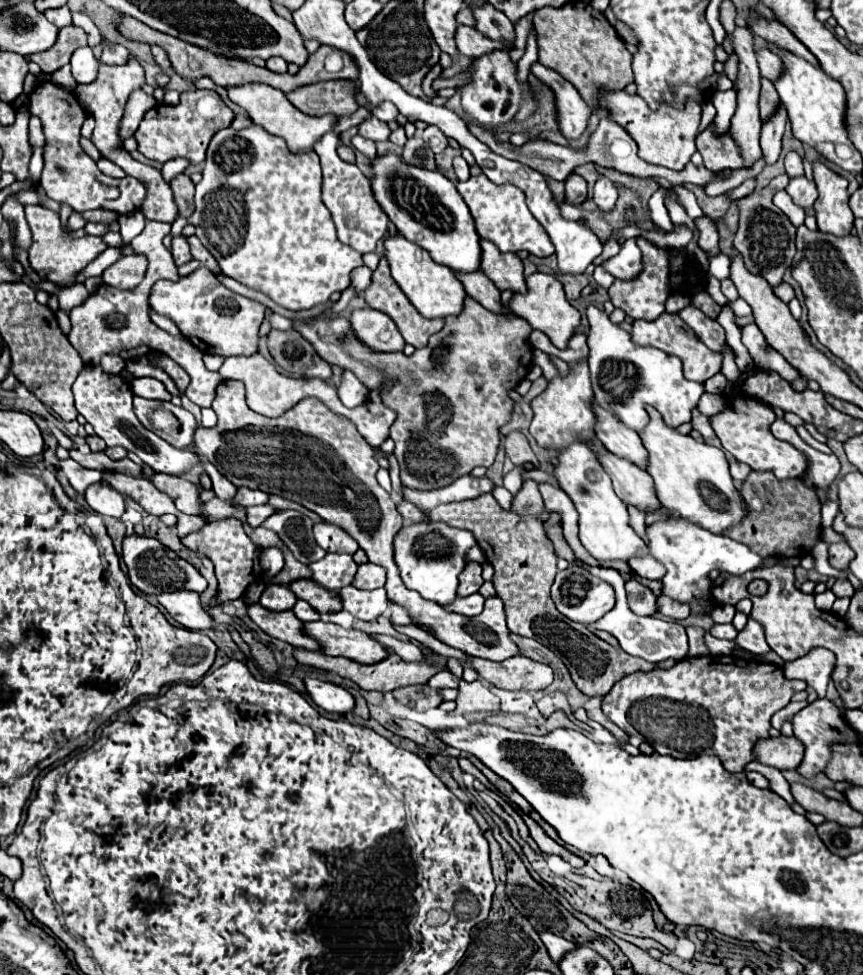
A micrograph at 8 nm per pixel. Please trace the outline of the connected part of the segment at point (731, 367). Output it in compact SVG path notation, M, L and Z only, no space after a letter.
M732 349L724 351L722 355L724 355L722 375L724 375L728 381L736 381L736 379L740 377L740 371L738 371L738 367L736 367L736 363L734 363L734 353L732 353Z

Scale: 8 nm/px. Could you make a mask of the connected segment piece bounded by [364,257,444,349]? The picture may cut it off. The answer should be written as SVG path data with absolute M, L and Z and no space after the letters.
M384 257L380 259L378 269L372 273L372 283L370 283L370 287L364 291L364 299L366 299L366 303L368 303L372 309L378 309L378 311L386 313L386 315L396 323L396 327L400 329L404 341L406 341L408 345L414 345L416 349L426 347L430 335L438 333L438 331L444 327L444 319L424 319L424 317L414 309L414 305L404 297L402 289L398 289L398 285L392 281L392 277L390 277L390 267L386 265L386 259L384 259Z

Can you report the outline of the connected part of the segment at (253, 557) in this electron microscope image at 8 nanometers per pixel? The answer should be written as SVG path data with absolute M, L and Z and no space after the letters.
M220 519L220 521L210 521L204 525L204 529L188 533L182 537L182 543L188 549L202 551L210 557L210 561L216 567L216 579L218 579L218 595L214 605L220 605L224 601L234 601L244 595L250 583L262 579L262 569L260 569L260 549L252 543L252 539L242 531L242 523L238 519Z

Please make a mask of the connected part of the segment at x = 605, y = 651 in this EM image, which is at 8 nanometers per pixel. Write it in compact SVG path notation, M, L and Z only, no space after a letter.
M482 495L460 503L438 505L430 511L428 517L430 521L442 521L450 527L466 529L474 535L486 555L486 561L494 567L492 585L496 589L496 595L504 601L508 629L516 635L536 639L552 649L564 661L572 681L582 693L590 697L604 697L622 677L636 671L652 671L658 667L656 663L648 663L608 645L606 641L598 639L586 625L574 623L558 613L550 597L558 557L554 557L554 547L550 545L542 523L534 515L504 511L492 495Z

